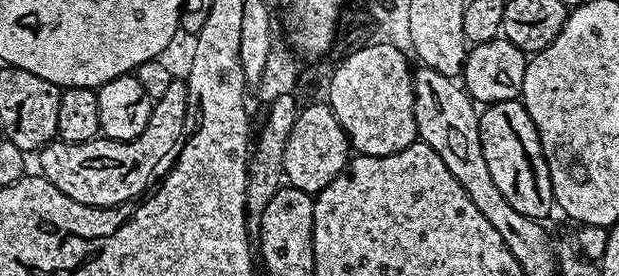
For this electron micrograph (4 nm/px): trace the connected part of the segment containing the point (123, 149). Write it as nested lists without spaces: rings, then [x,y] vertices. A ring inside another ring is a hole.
[[[175,77],[163,97],[154,102],[147,129],[143,129],[139,137],[131,141],[115,141],[104,137],[82,143],[54,141],[42,147],[39,152],[40,174],[44,175],[47,181],[51,181],[51,185],[55,185],[59,193],[67,193],[71,201],[79,201],[83,207],[100,209],[117,207],[120,203],[132,204],[150,190],[149,182],[153,178],[156,180],[162,168],[174,158],[186,134],[185,122],[188,119],[190,122],[189,85],[184,78]],[[145,190],[147,191],[144,193]]]

